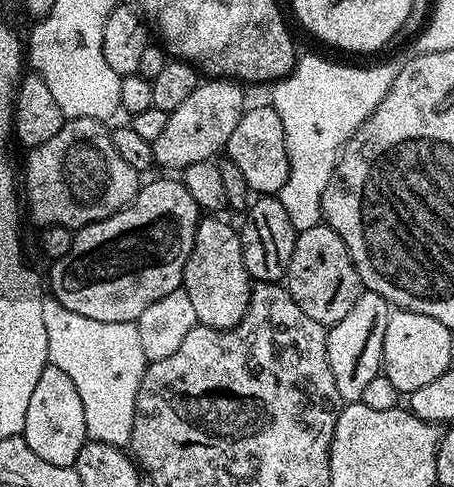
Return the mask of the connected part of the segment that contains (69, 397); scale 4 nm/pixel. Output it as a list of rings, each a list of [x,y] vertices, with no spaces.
[[[51,363],[42,370],[41,379],[37,380],[36,387],[29,396],[21,437],[41,460],[58,467],[74,467],[78,452],[89,440],[81,396],[78,395],[73,380]]]

